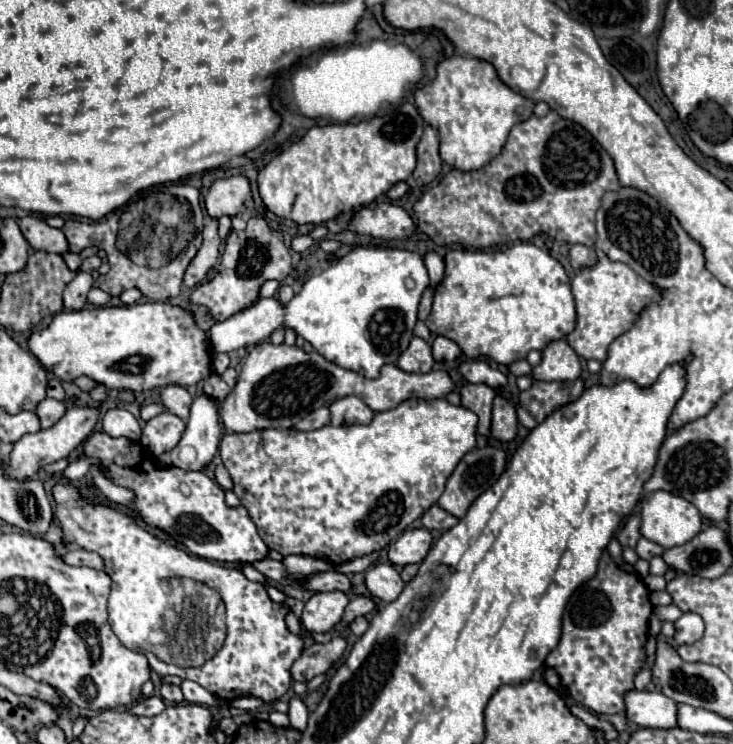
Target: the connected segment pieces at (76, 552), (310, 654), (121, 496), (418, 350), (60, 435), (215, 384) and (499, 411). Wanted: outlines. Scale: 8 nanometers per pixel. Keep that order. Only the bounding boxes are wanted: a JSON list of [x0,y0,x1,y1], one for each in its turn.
[[63,548,103,570],[291,636,345,682],[89,466,135,506],[397,336,435,374],[5,406,101,482],[205,374,231,402],[491,396,517,442]]

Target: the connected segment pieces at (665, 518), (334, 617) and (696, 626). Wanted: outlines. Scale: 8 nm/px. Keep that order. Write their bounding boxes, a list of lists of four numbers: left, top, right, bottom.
[[641,490,701,550],[301,592,349,632],[675,612,705,644]]

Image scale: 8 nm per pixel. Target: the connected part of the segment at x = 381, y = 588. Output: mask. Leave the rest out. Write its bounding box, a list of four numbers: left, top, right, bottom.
[365,564,405,602]

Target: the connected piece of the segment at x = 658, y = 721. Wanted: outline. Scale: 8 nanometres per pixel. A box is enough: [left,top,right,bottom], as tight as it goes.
[625,690,677,728]

